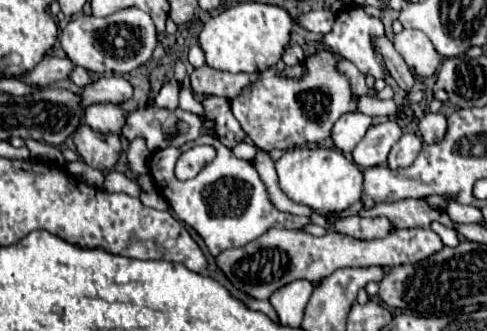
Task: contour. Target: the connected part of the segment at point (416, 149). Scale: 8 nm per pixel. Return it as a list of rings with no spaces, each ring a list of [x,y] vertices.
[[[404,133],[400,137],[400,141],[392,147],[390,155],[388,155],[388,167],[390,169],[398,169],[398,167],[408,167],[420,153],[422,141],[418,139],[418,135],[414,133]]]

